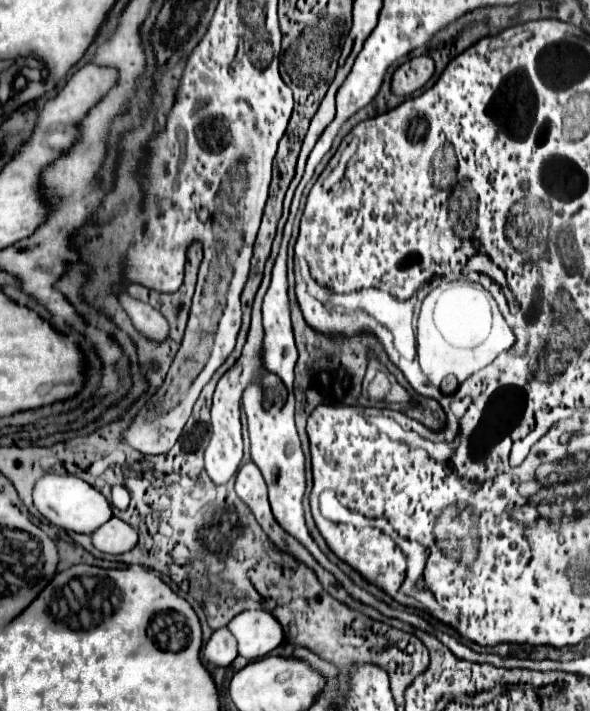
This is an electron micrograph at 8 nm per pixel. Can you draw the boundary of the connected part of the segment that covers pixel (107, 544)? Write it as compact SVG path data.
M110 518L104 526L96 528L90 534L94 548L106 554L124 554L132 550L132 546L136 544L136 538L138 538L138 532L130 524L122 522L120 518Z

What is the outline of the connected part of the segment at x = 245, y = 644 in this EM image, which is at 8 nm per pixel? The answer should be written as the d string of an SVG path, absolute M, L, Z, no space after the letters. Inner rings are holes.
M248 610L238 614L230 620L228 630L238 642L238 654L248 662L268 656L284 640L280 624L264 610Z

